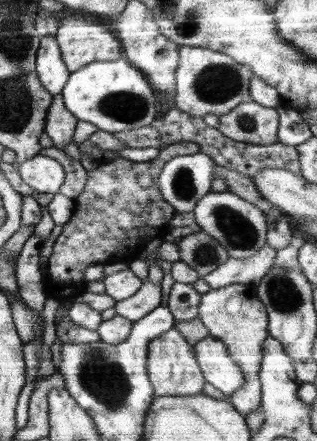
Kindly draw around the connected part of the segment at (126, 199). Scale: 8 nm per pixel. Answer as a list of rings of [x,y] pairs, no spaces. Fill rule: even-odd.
[[[179,142],[160,149],[157,158],[147,162],[133,162],[121,158],[102,164],[87,171],[88,177],[83,192],[75,198],[76,208],[63,232],[55,240],[53,252],[47,263],[47,274],[42,280],[47,298],[67,300],[86,292],[83,272],[91,266],[108,263],[130,264],[138,258],[139,244],[151,236],[151,228],[167,225],[177,210],[159,192],[156,180],[163,166],[174,156],[198,153],[195,143]],[[139,174],[149,174],[153,179],[151,186],[143,187],[137,183]]]

